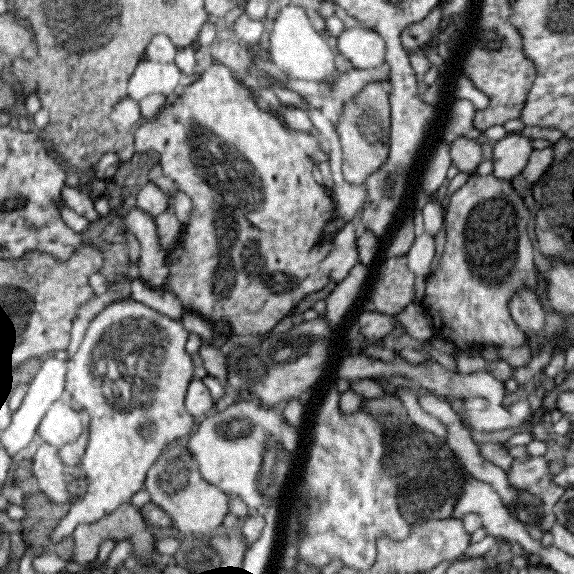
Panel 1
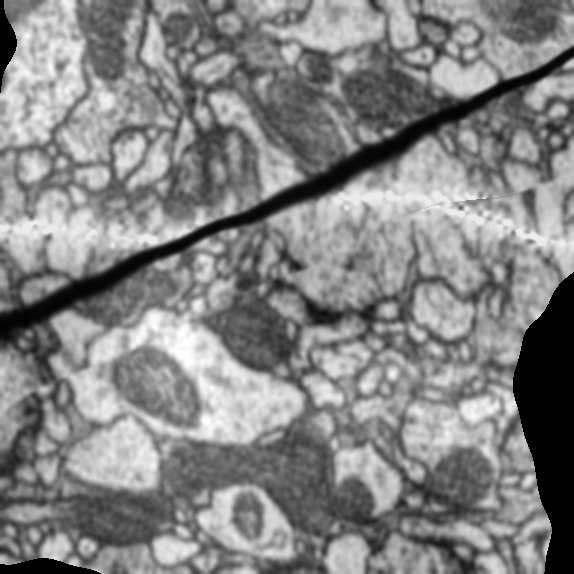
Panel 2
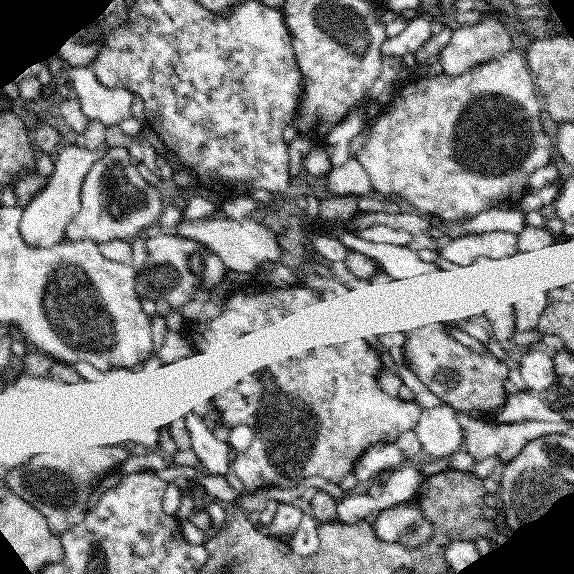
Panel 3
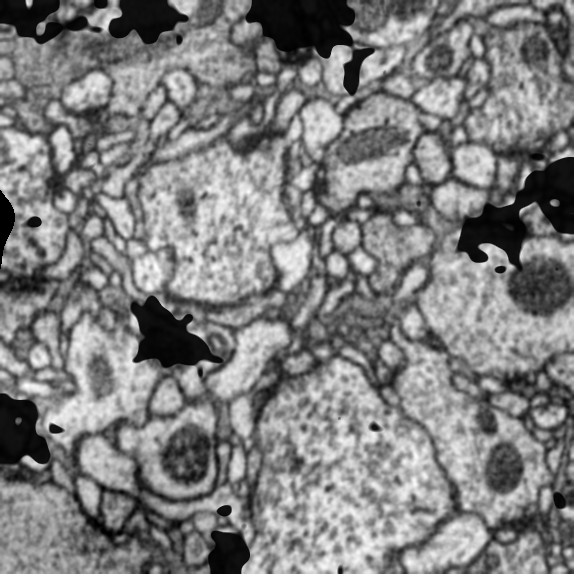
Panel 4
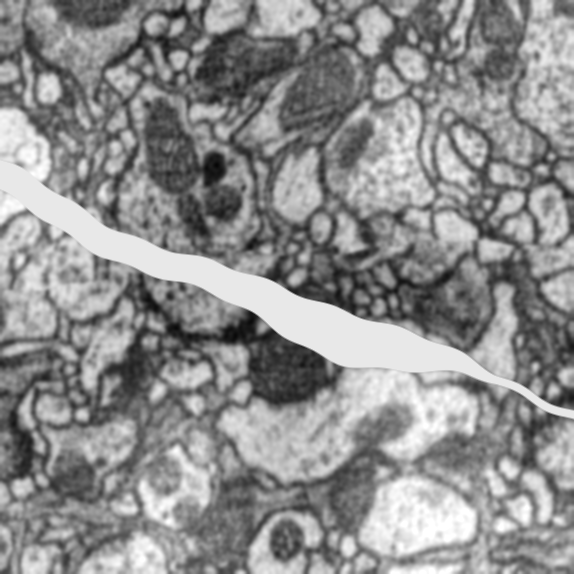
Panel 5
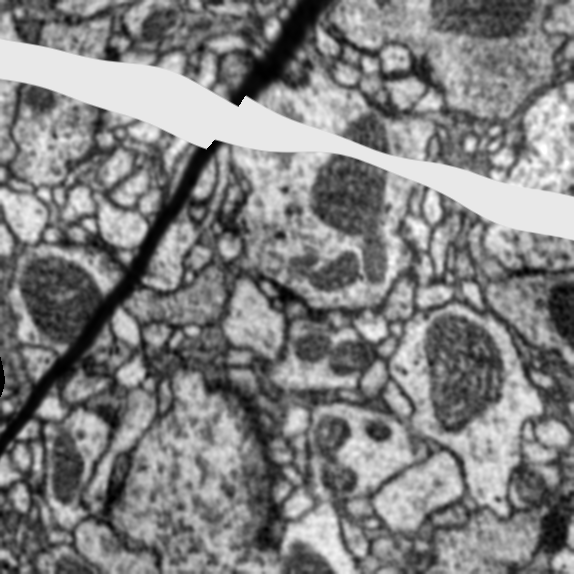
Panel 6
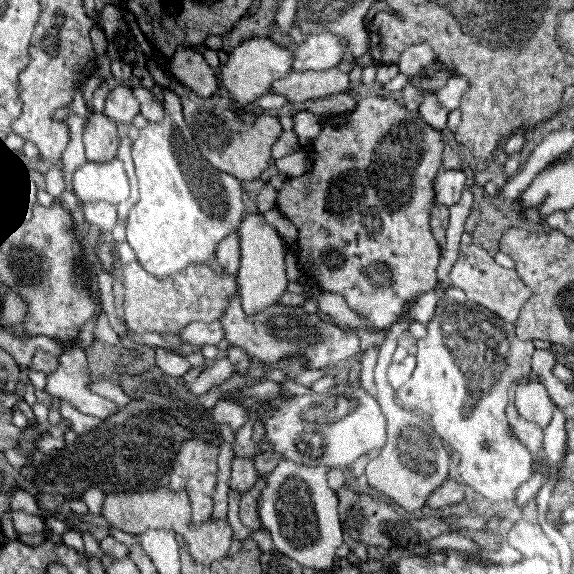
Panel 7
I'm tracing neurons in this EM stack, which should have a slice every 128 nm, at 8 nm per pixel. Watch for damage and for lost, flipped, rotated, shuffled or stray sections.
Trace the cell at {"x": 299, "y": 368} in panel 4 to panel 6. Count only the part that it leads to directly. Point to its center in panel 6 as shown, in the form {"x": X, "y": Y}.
{"x": 243, "y": 358}

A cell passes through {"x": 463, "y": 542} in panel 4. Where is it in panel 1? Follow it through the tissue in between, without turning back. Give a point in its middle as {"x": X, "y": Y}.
{"x": 441, "y": 540}

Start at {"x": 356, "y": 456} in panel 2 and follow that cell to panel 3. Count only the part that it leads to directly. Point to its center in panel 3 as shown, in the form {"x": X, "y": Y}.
{"x": 46, "y": 217}

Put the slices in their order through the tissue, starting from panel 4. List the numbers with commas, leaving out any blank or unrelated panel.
4, 3, 6, 1, 7, 5, 2

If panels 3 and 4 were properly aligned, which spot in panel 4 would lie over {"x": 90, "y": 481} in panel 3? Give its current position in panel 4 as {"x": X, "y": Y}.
{"x": 14, "y": 280}

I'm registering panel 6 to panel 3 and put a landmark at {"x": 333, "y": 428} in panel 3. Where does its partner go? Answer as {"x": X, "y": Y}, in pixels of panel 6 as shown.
{"x": 314, "y": 175}

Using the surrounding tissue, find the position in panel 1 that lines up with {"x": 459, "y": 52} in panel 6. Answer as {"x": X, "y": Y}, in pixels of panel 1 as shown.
{"x": 110, "y": 68}

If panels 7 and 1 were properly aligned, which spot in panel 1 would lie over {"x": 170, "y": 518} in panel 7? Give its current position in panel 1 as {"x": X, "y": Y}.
{"x": 392, "y": 545}

